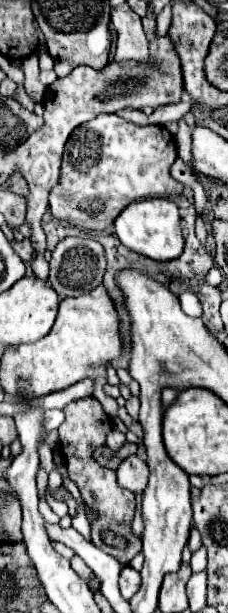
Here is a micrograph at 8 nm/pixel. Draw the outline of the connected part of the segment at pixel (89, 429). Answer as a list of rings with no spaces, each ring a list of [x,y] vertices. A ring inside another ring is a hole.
[[[84,397],[84,399],[68,403],[64,407],[64,413],[66,413],[66,421],[58,429],[60,431],[60,453],[64,455],[69,478],[76,483],[83,502],[86,501],[86,503],[92,505],[92,502],[95,501],[93,511],[97,518],[90,524],[91,542],[102,544],[102,541],[92,541],[92,525],[94,523],[100,525],[100,529],[108,529],[116,535],[122,535],[128,541],[127,563],[124,564],[129,564],[134,556],[142,550],[141,539],[134,537],[132,531],[130,531],[130,525],[132,525],[132,519],[134,519],[134,513],[136,513],[134,493],[122,489],[116,483],[116,471],[112,471],[108,467],[102,467],[100,463],[96,463],[92,459],[92,451],[106,443],[106,435],[112,431],[112,419],[104,413],[102,405],[94,397]],[[99,511],[102,511],[102,514]]]

